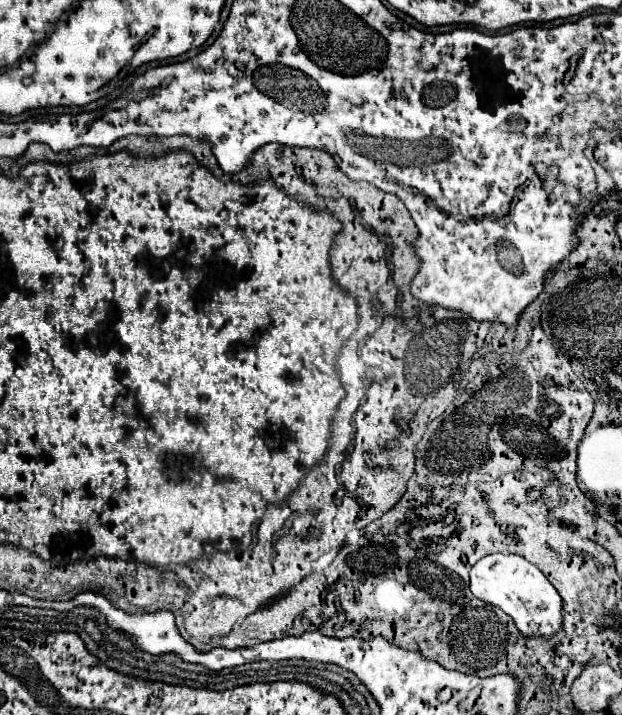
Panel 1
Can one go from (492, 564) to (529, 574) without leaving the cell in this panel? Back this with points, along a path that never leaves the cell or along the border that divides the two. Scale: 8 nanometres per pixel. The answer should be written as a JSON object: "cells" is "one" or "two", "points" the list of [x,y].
{"cells":"one","points":[[485,563],[485,573]]}

